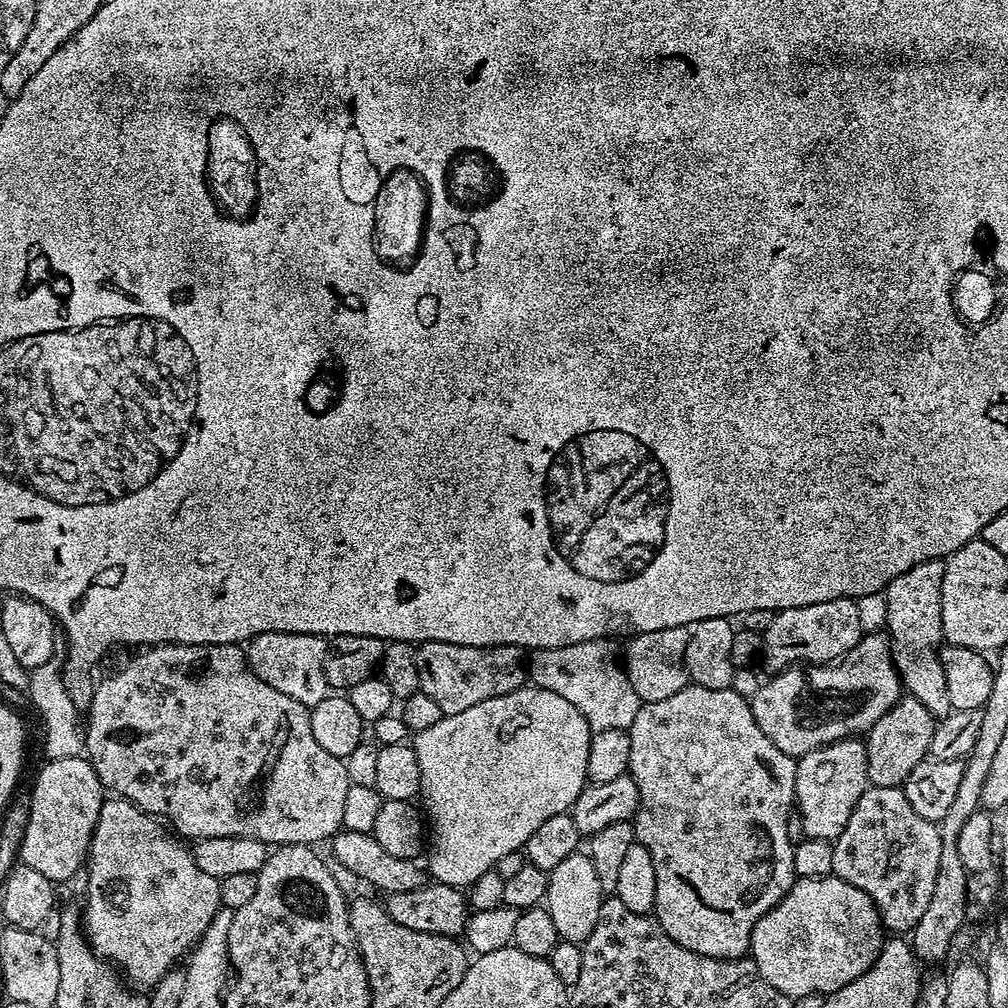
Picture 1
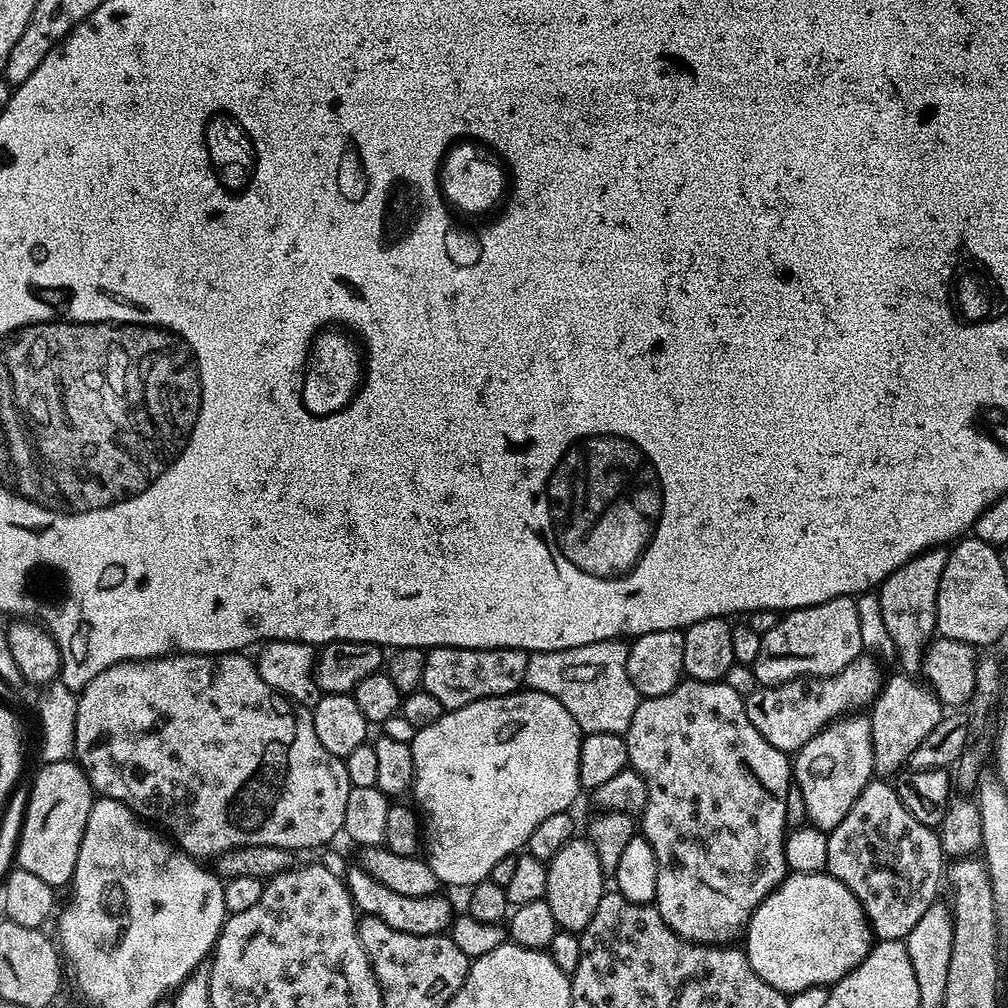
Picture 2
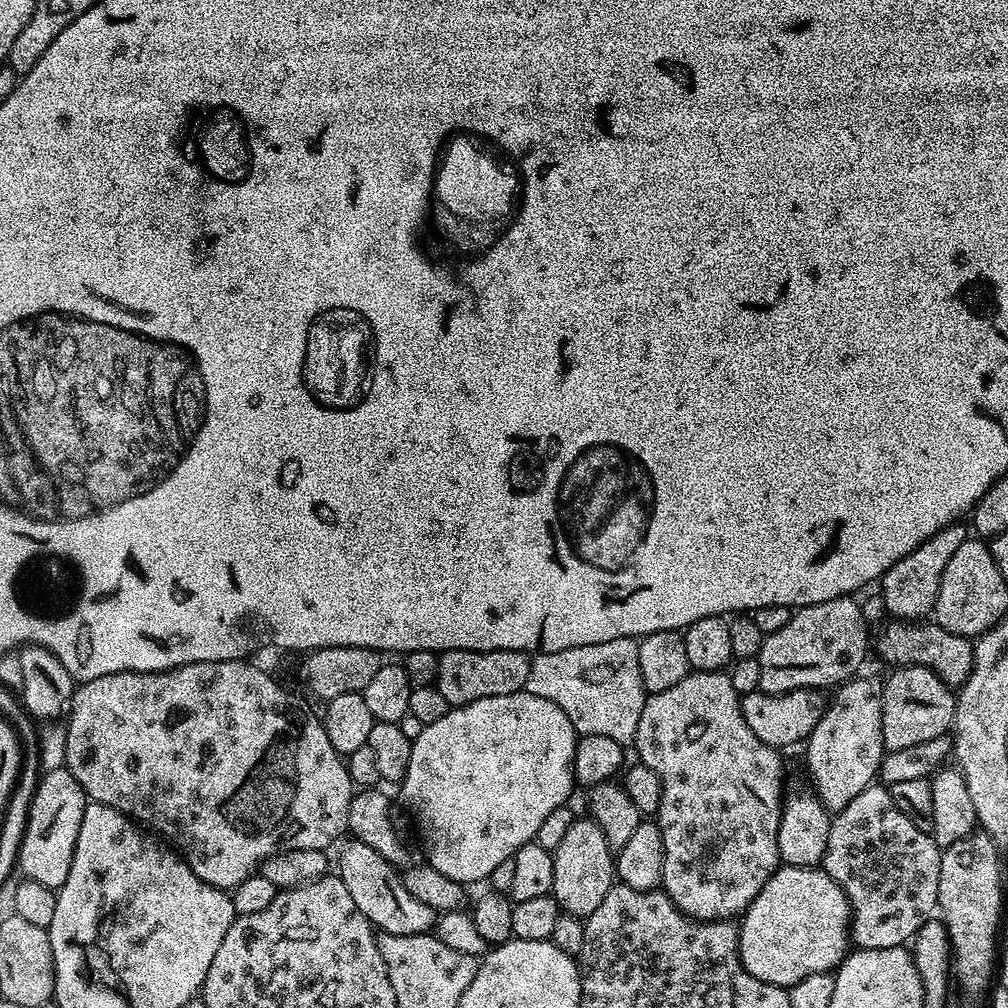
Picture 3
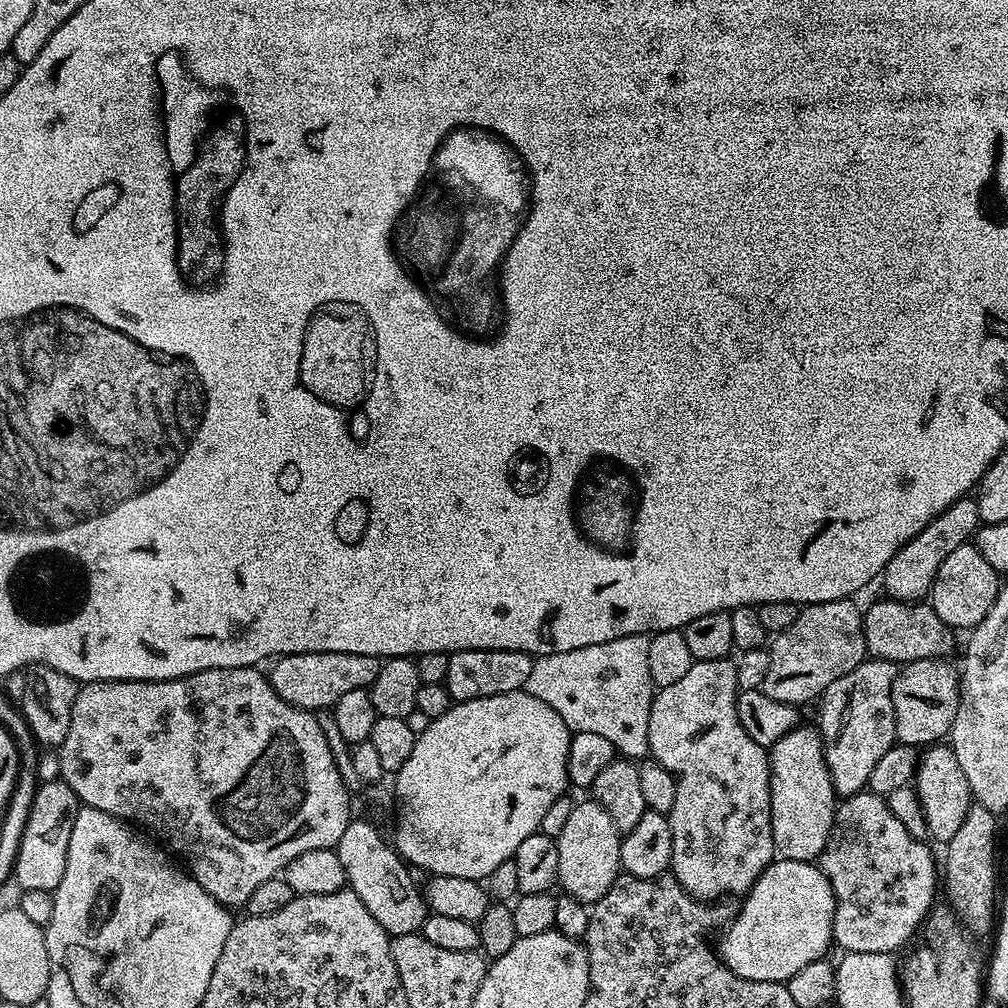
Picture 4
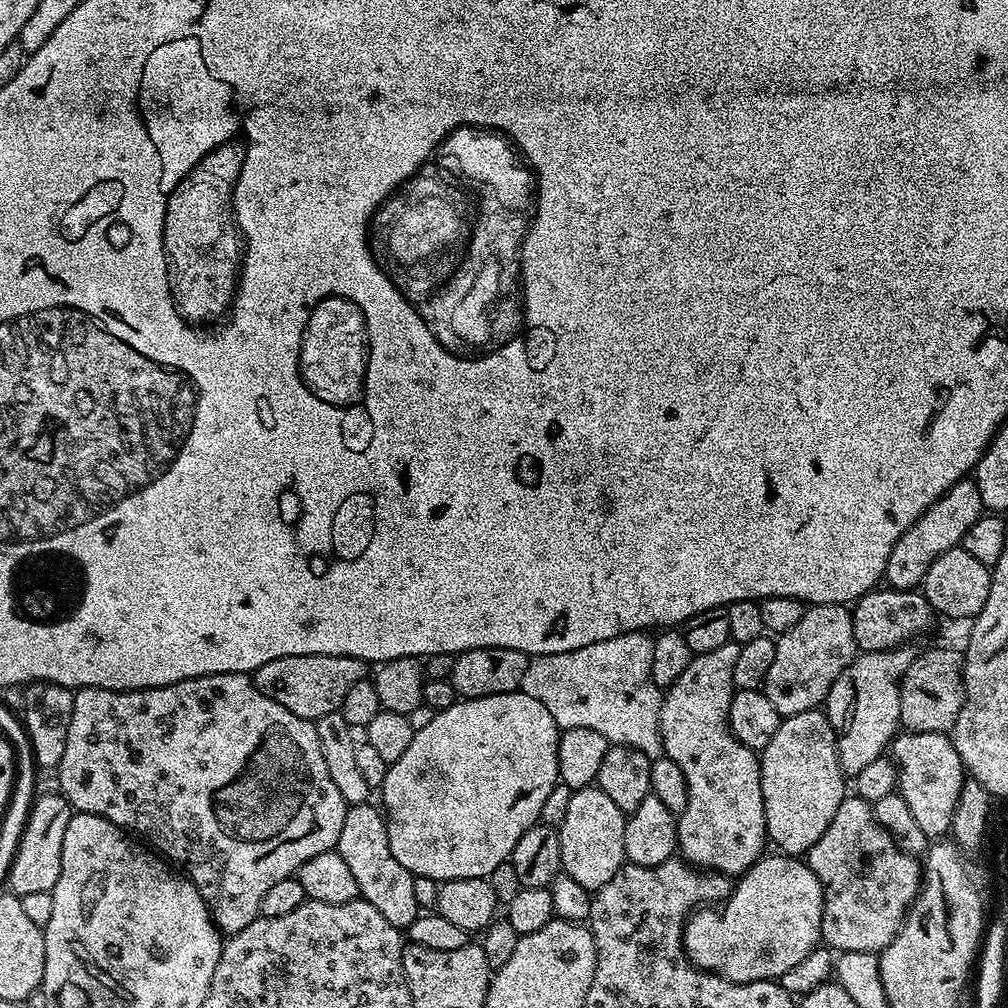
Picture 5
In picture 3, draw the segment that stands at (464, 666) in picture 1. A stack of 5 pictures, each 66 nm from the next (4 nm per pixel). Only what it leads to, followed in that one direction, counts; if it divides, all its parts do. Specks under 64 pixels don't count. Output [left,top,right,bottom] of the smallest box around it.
[436,650,532,706]

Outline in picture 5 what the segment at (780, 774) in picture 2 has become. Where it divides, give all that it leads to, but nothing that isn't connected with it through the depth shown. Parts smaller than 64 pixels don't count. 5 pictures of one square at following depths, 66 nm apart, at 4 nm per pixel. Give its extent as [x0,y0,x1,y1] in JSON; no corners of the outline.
[660,642,769,878]

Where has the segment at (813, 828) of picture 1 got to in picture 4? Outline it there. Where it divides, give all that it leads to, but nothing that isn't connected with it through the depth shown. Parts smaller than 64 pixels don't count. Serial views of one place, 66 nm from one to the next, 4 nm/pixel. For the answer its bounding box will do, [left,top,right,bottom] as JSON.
[818,658,897,798]

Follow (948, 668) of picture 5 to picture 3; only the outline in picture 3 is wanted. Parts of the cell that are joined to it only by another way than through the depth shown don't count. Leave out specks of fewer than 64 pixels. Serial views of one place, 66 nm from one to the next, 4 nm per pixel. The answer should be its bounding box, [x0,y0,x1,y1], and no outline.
[882,664,957,752]

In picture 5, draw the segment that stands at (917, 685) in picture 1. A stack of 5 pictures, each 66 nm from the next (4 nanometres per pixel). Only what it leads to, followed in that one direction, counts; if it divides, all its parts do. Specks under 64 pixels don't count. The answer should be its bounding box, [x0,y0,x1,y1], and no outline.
[884,478,986,590]

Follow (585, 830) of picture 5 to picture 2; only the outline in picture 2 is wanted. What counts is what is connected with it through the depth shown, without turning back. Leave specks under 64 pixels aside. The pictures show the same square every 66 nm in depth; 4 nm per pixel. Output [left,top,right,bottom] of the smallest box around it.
[544,838,606,933]

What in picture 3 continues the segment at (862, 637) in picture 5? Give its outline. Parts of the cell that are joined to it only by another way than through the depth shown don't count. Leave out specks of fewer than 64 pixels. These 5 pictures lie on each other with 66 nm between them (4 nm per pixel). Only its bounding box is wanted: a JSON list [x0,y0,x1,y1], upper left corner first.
[874,622,974,689]

